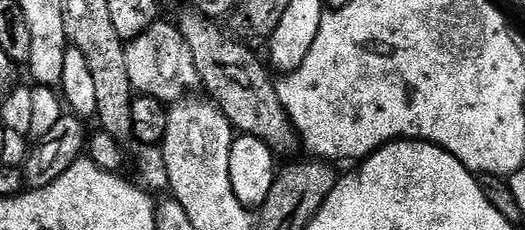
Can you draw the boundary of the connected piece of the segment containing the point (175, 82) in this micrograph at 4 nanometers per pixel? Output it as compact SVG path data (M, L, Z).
M157 22L138 38L127 41L126 70L130 70L130 82L141 96L153 96L165 102L179 102L189 95L191 88L201 87L194 58L186 38L182 38L175 23Z

